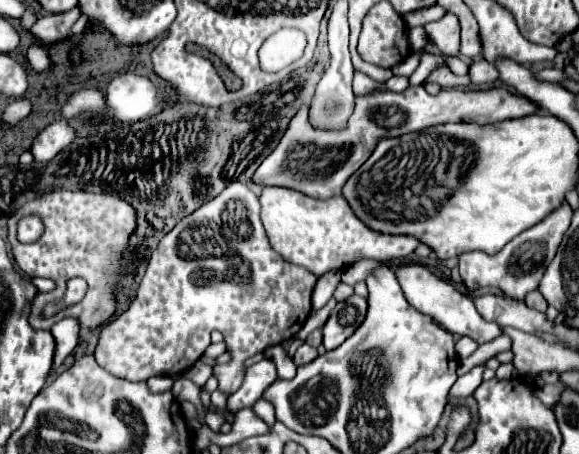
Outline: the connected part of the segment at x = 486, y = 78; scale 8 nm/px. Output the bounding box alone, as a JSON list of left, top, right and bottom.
[470,58,498,84]

